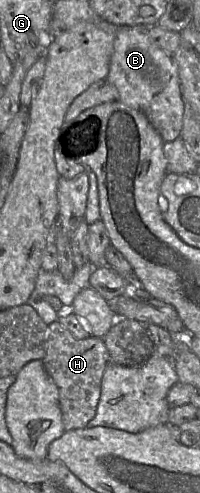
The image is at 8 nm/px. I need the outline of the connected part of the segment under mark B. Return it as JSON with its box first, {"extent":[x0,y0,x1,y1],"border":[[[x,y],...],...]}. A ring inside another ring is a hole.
{"extent":[105,26,184,142],"border":[[[119,26],[114,39],[109,72],[105,78],[118,91],[118,102],[142,112],[164,142],[180,138],[184,100],[178,68],[173,57],[154,45],[148,36],[150,26]]]}

